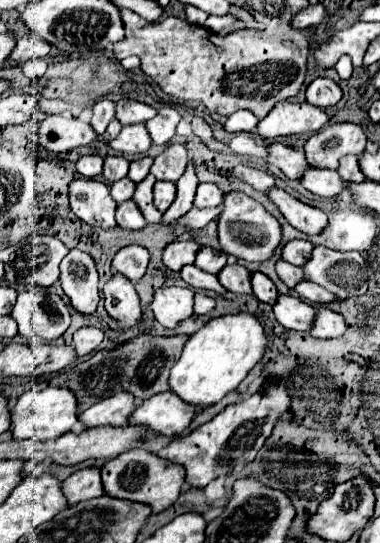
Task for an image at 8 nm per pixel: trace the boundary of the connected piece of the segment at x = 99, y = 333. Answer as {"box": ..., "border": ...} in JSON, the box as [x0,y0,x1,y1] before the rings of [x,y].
{"box":[73,326,103,356],"border":[[[83,326],[73,334],[73,344],[79,356],[91,354],[93,350],[97,350],[97,346],[103,340],[103,330],[101,328],[93,328],[93,326]]]}

